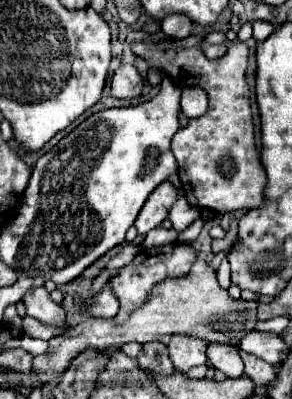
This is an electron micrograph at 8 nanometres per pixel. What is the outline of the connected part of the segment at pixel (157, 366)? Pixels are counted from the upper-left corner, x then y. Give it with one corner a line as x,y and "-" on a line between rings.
158,340
148,342
144,344
143,352
144,354
139,354
137,357
140,368
154,370
154,372
160,372
160,374
170,374
174,370
166,344
162,344

